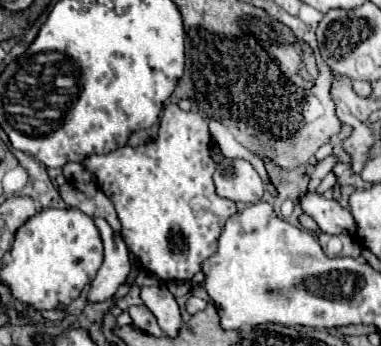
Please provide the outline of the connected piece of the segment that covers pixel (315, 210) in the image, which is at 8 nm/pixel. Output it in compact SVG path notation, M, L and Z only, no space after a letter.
M319 194L303 196L301 208L309 214L325 234L349 234L355 236L357 222L347 208L343 208L335 198L325 198Z

